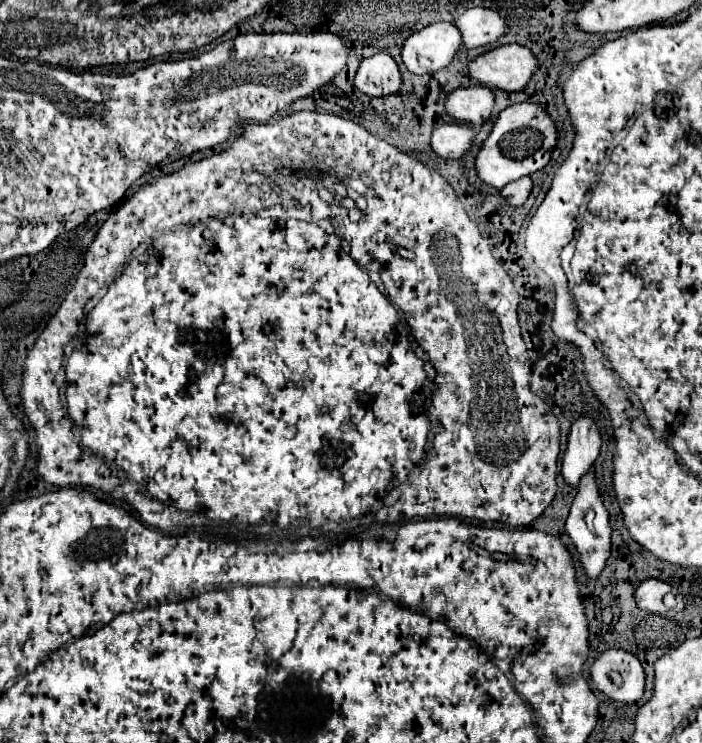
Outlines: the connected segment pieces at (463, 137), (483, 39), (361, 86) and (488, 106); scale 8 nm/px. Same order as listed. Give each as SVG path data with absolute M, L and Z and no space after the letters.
M441 124L431 132L431 150L445 158L445 160L455 160L461 158L469 148L471 148L473 132L467 126L461 124Z
M469 8L455 18L465 48L479 48L505 34L507 24L491 8Z
M379 52L363 58L353 80L355 88L367 96L387 96L401 88L401 72L391 56Z
M487 86L455 88L445 98L445 112L455 122L479 128L491 116L493 100L495 96Z

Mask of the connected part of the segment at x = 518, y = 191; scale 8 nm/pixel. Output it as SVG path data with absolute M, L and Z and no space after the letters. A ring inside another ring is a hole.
M529 176L519 178L517 182L511 182L511 184L503 186L499 192L501 192L501 196L505 198L507 204L511 204L511 206L521 206L521 204L527 200L529 192L531 192L531 178L529 178Z

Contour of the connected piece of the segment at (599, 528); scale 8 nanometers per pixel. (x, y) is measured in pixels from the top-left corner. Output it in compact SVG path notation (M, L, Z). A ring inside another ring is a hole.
M593 468L581 478L581 484L579 484L579 490L577 490L577 498L575 498L573 506L571 506L565 530L567 530L569 538L571 538L571 544L575 546L577 554L579 554L579 562L585 568L585 574L591 580L597 578L601 574L601 570L605 568L605 562L607 562L607 558L611 554L611 528L609 528L609 514L603 508L603 502L601 502L599 492L597 492L597 482L595 482L595 476L593 476ZM589 510L593 510L593 514L595 514L591 524L587 522Z

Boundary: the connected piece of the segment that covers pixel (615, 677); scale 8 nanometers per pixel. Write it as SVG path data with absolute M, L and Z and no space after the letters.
M617 648L601 652L589 666L589 676L595 688L611 700L633 704L643 696L643 666L631 652Z

